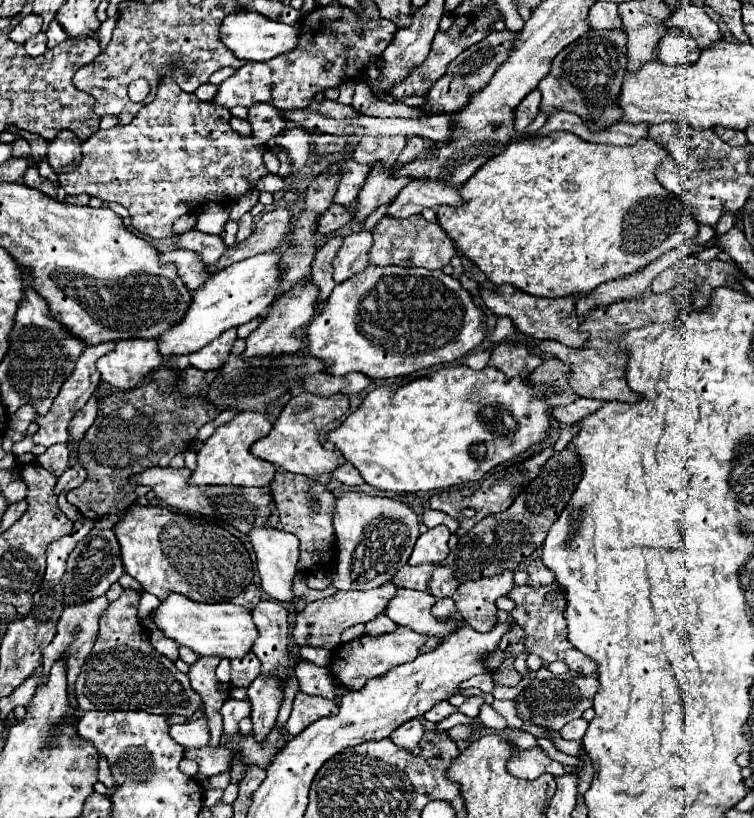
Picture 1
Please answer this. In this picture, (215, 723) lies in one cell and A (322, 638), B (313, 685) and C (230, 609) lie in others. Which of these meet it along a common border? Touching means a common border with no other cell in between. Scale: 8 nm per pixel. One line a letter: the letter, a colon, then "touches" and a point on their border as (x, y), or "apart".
A: apart
B: apart
C: touches (212, 655)

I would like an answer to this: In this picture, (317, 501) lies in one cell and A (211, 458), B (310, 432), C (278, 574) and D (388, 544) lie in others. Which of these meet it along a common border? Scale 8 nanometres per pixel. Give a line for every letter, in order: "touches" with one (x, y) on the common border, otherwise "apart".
A: touches (273, 477)
B: touches (295, 473)
C: touches (298, 544)
D: touches (334, 533)

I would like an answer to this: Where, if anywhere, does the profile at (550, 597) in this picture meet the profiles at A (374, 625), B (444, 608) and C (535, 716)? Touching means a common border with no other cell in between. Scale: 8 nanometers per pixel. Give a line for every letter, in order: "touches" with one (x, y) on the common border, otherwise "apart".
A: apart
B: apart
C: touches (587, 675)

